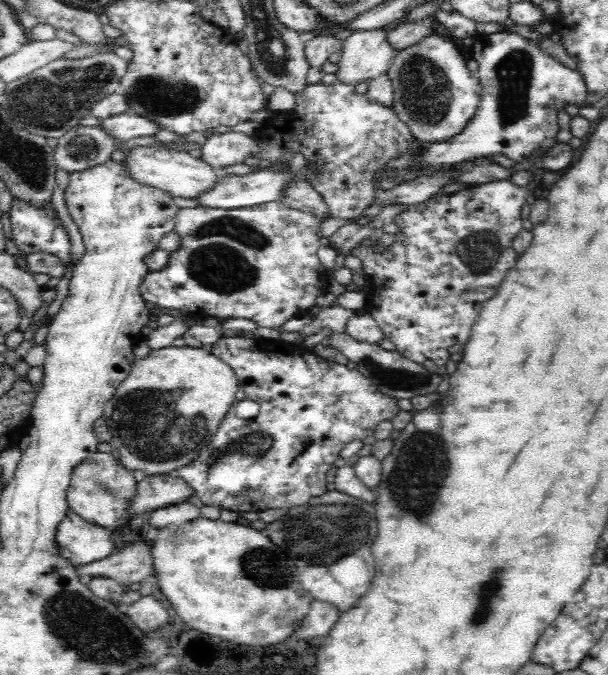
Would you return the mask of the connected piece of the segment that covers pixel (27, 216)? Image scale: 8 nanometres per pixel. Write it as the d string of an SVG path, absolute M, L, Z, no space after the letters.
M14 197L10 206L10 222L12 227L11 239L16 244L22 255L36 254L36 252L48 252L60 260L60 264L66 268L76 268L76 258L72 254L72 240L68 234L68 226L64 226L62 218L58 217L56 208L51 203L50 197L42 202L24 200Z

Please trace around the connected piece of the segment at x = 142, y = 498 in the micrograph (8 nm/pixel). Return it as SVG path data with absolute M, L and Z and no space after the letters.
M178 474L148 475L137 482L139 488L135 499L132 499L132 514L144 514L150 510L166 508L186 502L194 496L195 488Z

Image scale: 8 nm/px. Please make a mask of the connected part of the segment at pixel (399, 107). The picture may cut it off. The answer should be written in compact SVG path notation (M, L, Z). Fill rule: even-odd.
M432 35L416 46L401 50L387 70L393 82L392 105L400 120L408 125L413 136L422 145L444 144L444 142L452 140L464 132L467 124L474 118L481 101L482 85L481 81L468 70L466 62L460 47L453 39Z

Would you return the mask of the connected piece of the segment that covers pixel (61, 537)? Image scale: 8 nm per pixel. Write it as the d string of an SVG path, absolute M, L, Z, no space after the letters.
M67 509L60 522L56 524L56 528L53 529L52 555L56 555L58 559L66 559L74 568L87 567L96 561L110 556L117 549L110 534L102 527L85 523L80 516Z

